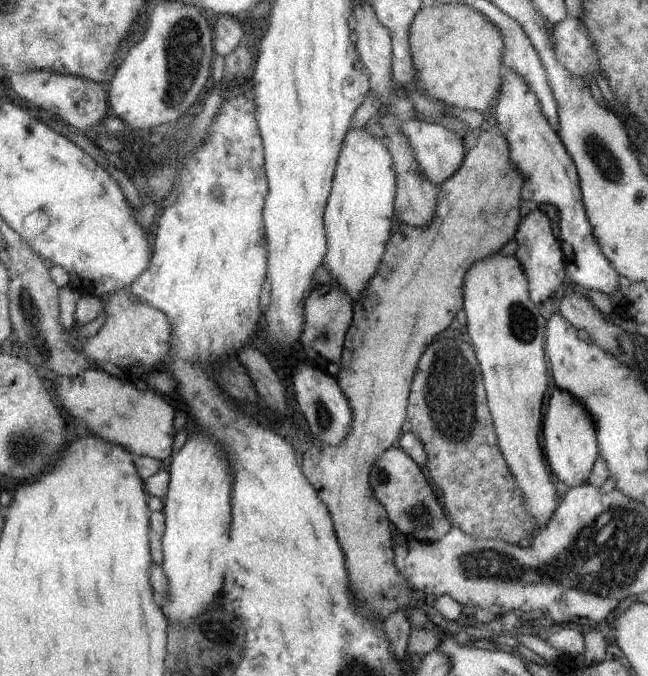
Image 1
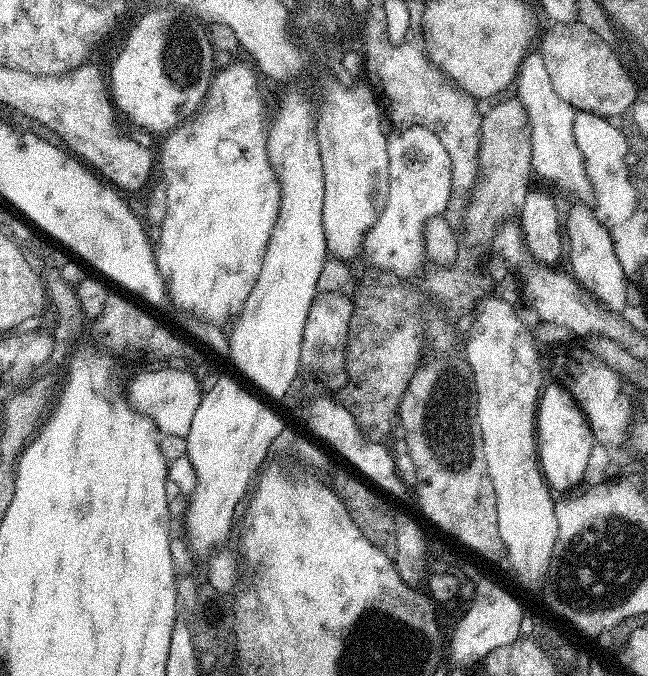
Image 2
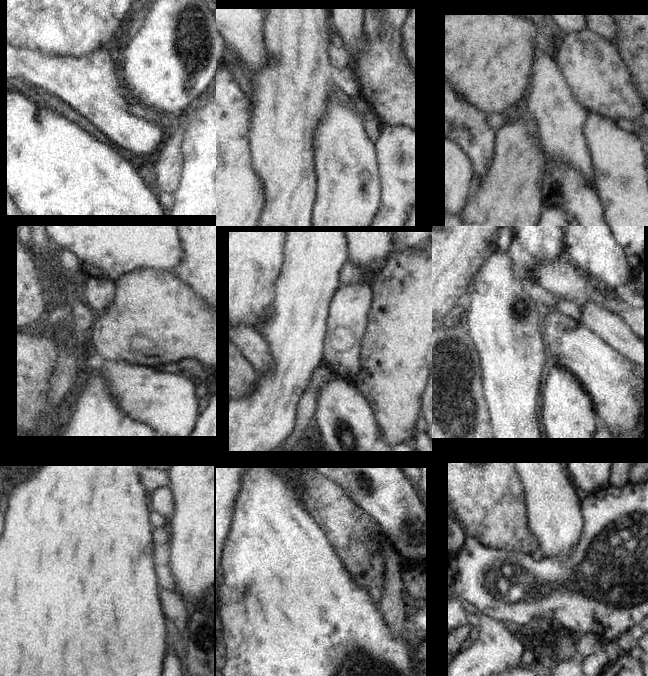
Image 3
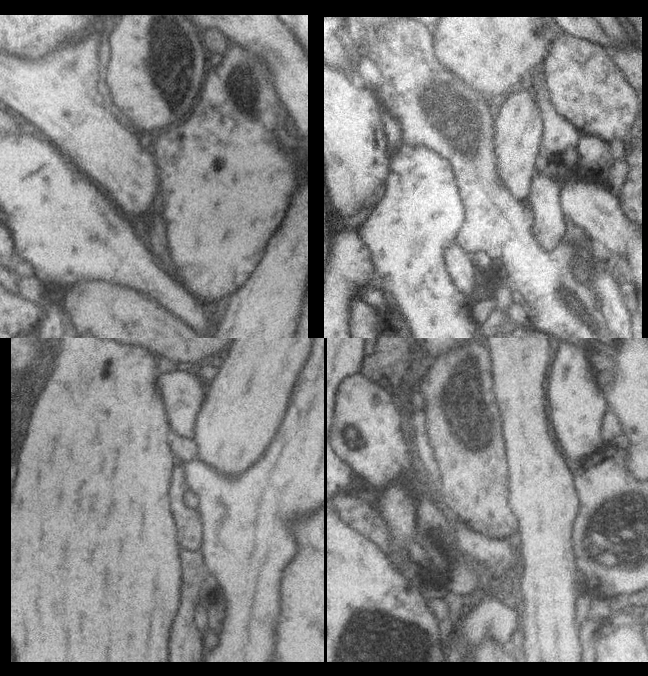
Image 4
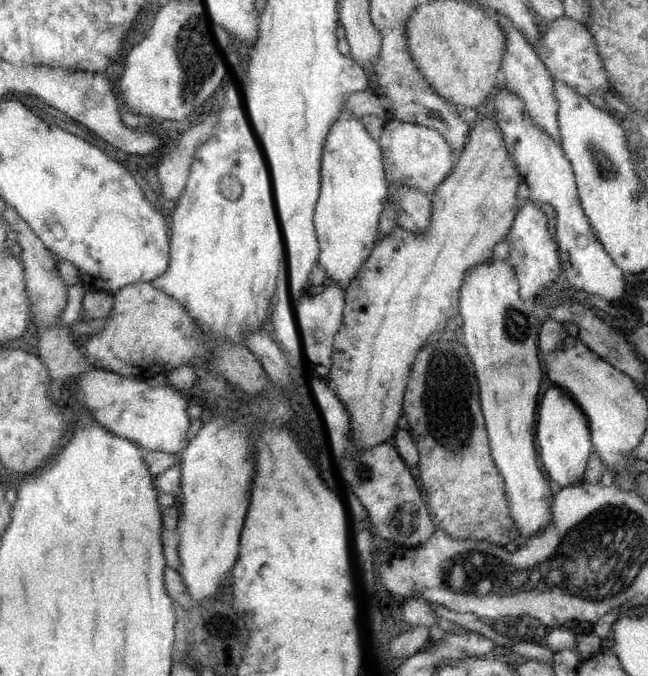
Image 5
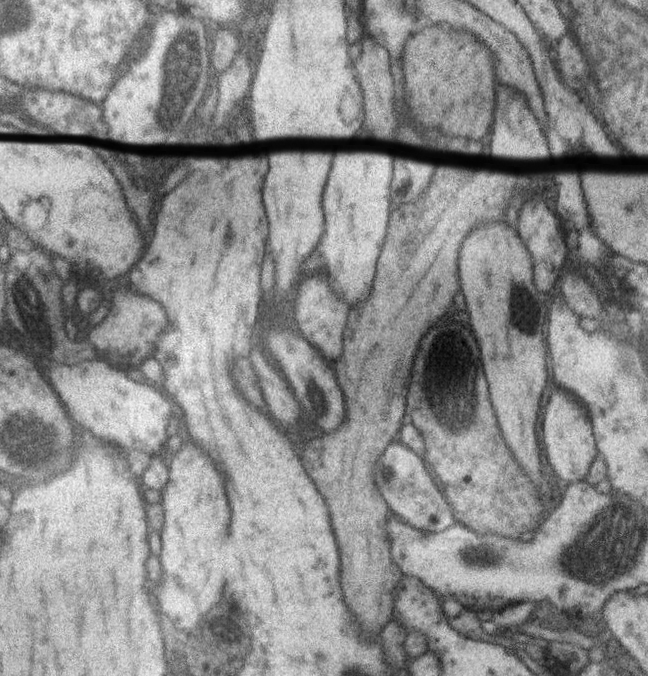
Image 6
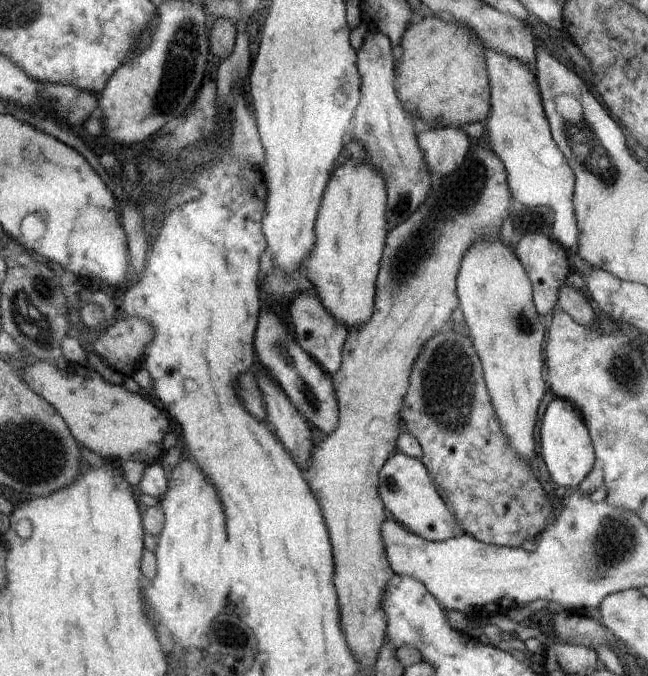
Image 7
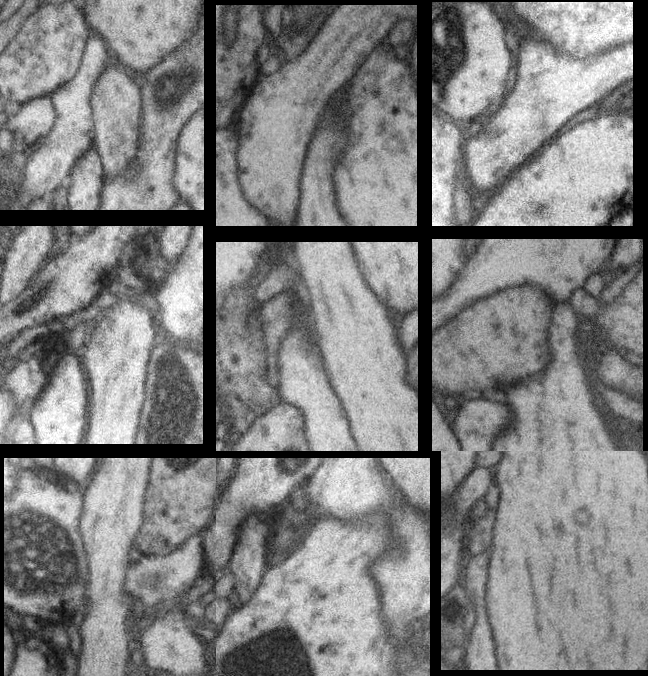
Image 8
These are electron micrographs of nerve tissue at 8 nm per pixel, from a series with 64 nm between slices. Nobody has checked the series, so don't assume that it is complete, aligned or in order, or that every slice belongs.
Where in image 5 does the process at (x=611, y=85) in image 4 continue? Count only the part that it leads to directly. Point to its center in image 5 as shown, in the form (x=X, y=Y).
(x=570, y=53)

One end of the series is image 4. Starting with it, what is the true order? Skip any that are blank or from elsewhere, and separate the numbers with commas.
4, 8, 2, 3, 5, 1, 6, 7

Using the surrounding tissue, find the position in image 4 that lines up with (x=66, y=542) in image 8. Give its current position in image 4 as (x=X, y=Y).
(x=586, y=521)

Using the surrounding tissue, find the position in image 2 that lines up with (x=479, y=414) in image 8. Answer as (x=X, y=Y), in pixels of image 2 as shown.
(x=175, y=383)

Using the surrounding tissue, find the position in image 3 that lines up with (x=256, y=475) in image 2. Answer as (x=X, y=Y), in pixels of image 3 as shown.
(x=239, y=506)

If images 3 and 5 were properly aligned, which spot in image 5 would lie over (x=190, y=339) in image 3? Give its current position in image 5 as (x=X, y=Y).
(x=186, y=350)

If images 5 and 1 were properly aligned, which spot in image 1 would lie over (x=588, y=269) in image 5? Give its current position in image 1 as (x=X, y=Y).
(x=594, y=267)

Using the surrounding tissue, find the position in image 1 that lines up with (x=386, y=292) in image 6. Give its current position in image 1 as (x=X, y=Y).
(x=385, y=307)

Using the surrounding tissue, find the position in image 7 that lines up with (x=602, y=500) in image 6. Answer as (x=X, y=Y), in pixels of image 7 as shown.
(x=602, y=505)

